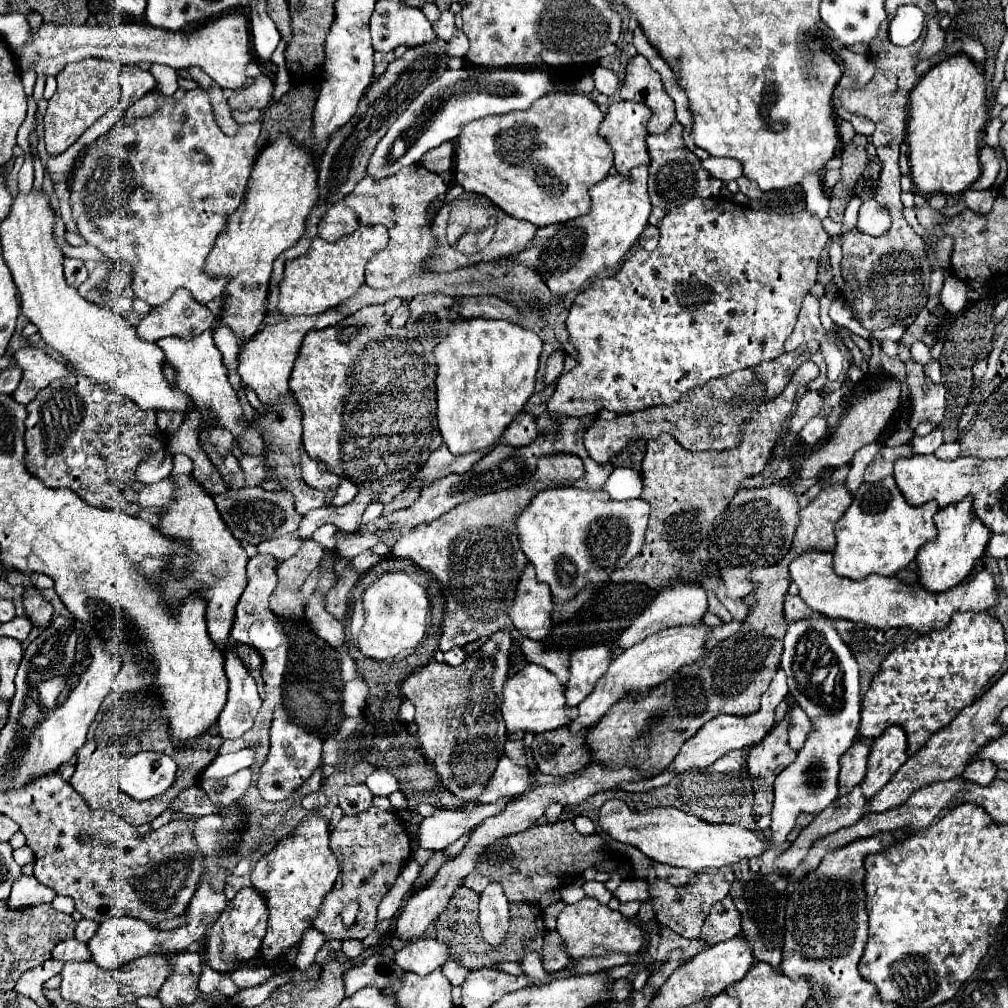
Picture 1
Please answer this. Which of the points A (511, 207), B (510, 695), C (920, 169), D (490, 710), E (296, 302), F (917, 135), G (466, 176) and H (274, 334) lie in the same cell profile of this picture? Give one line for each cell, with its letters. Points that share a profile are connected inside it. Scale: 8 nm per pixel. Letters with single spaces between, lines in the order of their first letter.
A G
B
C F
D
E
H

